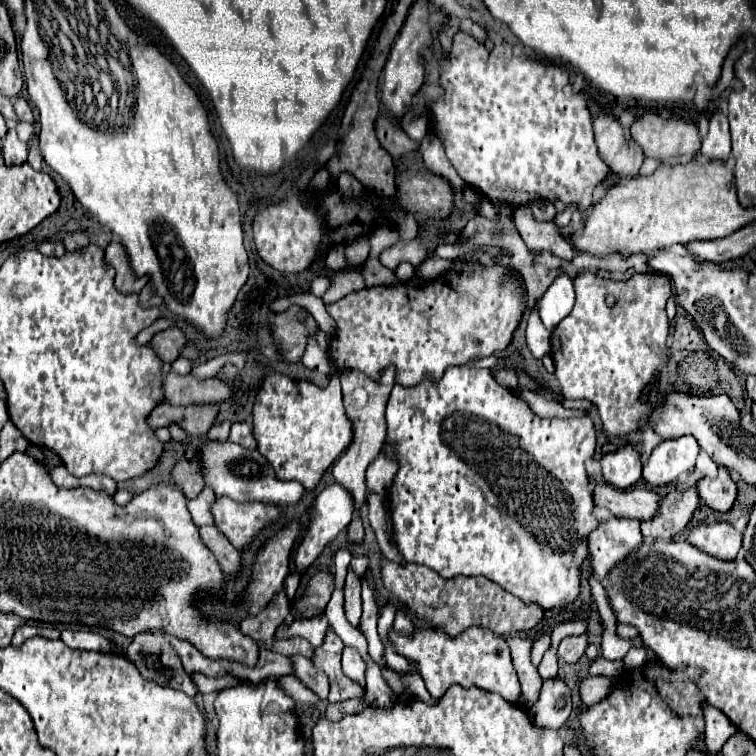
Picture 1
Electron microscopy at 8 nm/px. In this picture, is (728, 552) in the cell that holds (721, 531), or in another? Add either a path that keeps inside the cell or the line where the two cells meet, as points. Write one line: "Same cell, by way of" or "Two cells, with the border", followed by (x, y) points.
Same cell, by way of (720, 542)

